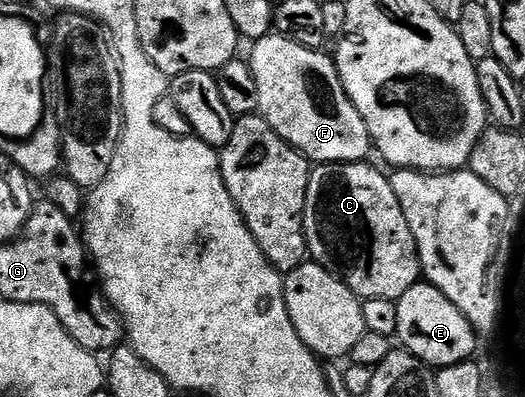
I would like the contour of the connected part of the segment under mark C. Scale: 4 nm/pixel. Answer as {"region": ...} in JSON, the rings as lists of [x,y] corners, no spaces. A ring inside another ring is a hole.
{"region":[[[370,162],[356,164],[318,164],[310,173],[308,194],[304,202],[304,230],[306,247],[313,263],[327,268],[340,277],[362,300],[388,298],[399,300],[422,276],[422,263],[418,261],[416,238],[404,210],[384,171],[373,168]]]}

